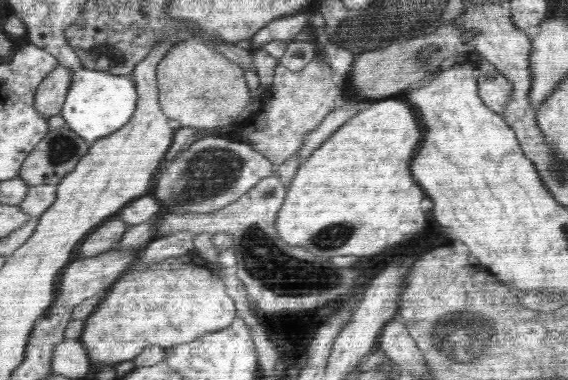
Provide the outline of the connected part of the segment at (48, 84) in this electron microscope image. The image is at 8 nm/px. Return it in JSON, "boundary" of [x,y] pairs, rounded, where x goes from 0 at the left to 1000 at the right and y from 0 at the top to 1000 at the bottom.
{"boundary":[[[102,171],[69,224],[65,245],[62,245],[62,266],[58,266],[65,297],[79,305],[79,311],[107,300],[109,276],[118,255],[121,224],[125,224],[129,189],[121,179]]]}

